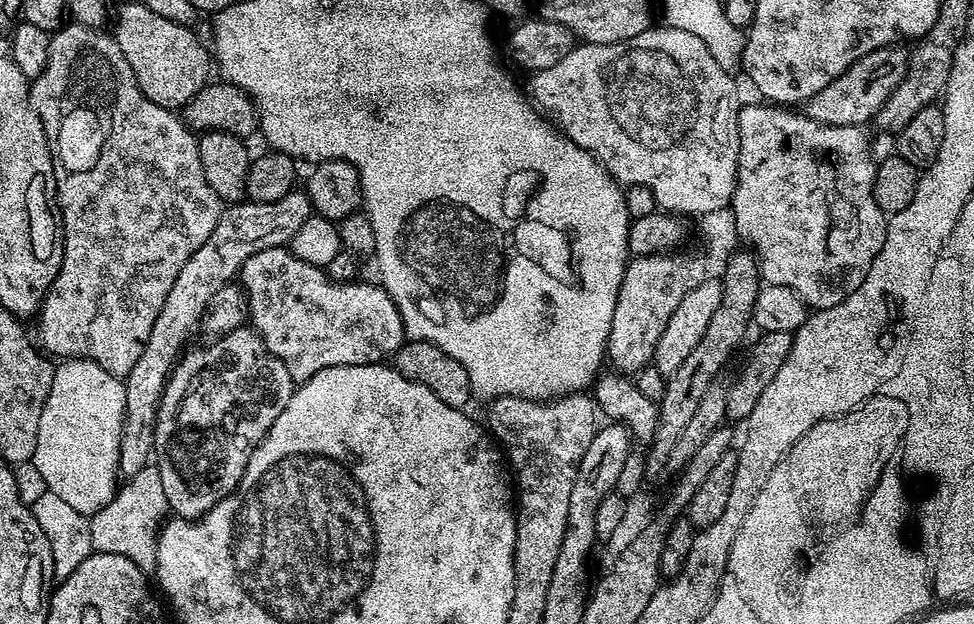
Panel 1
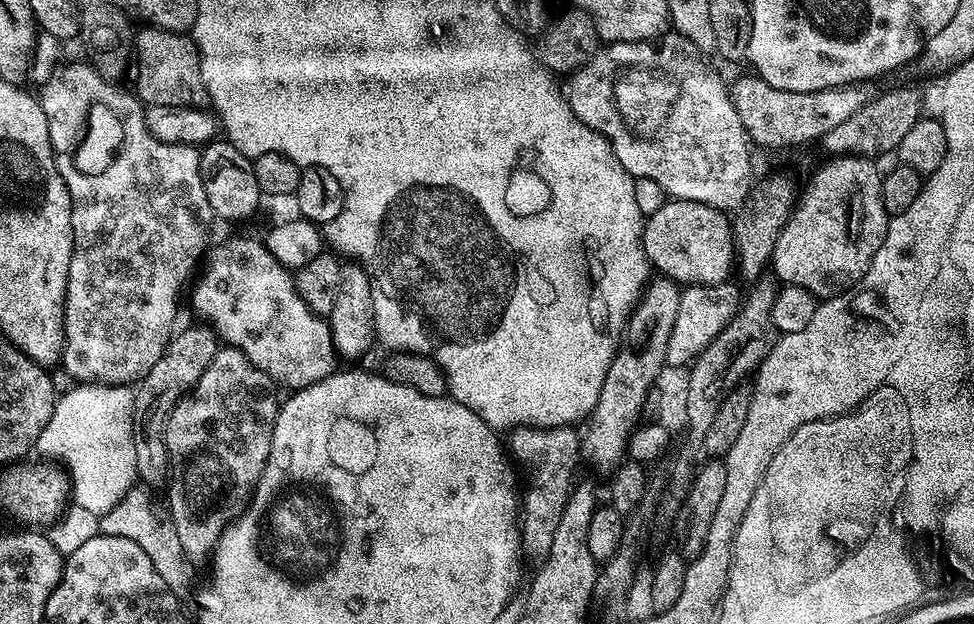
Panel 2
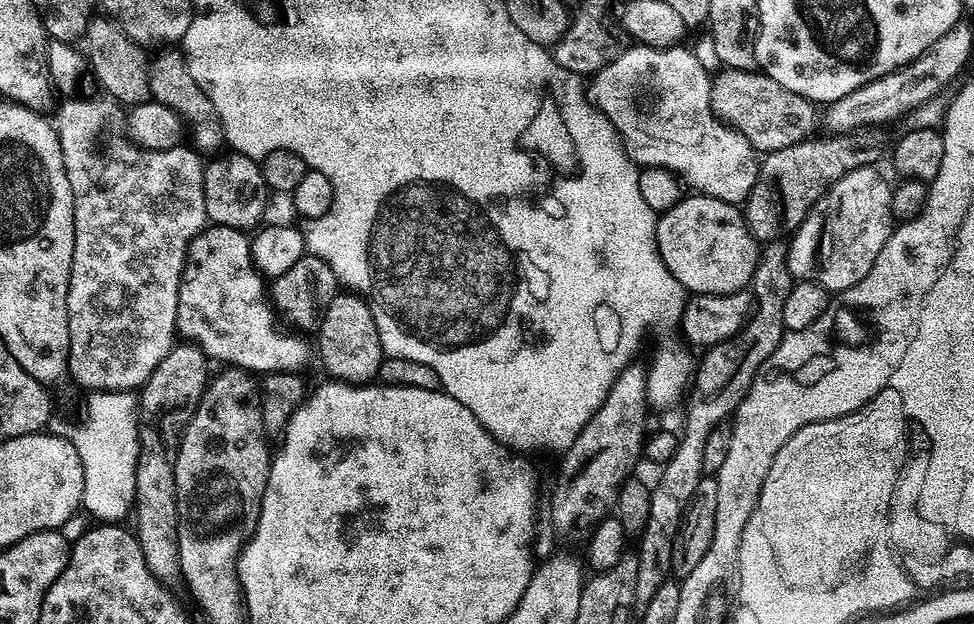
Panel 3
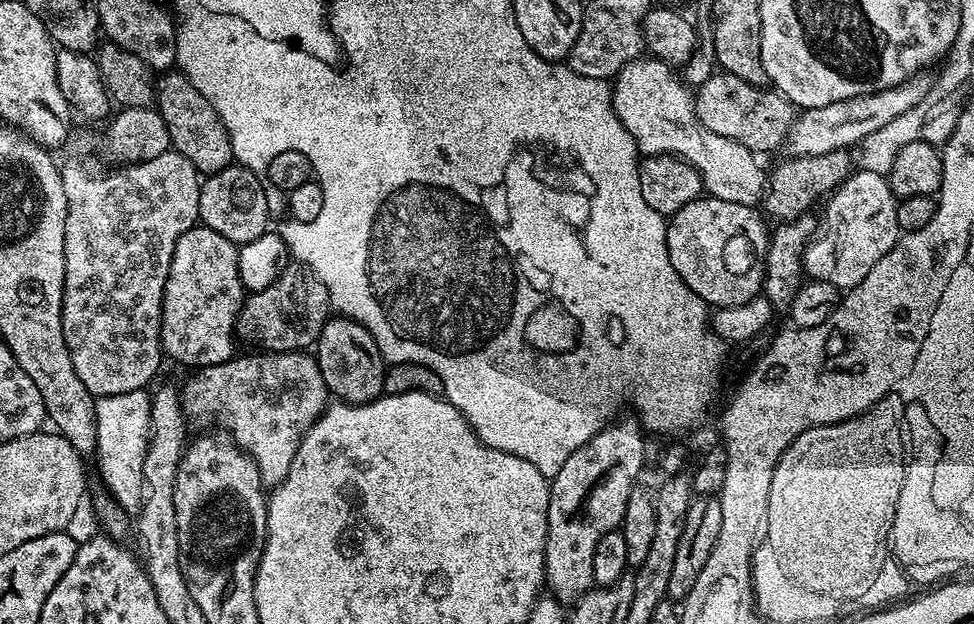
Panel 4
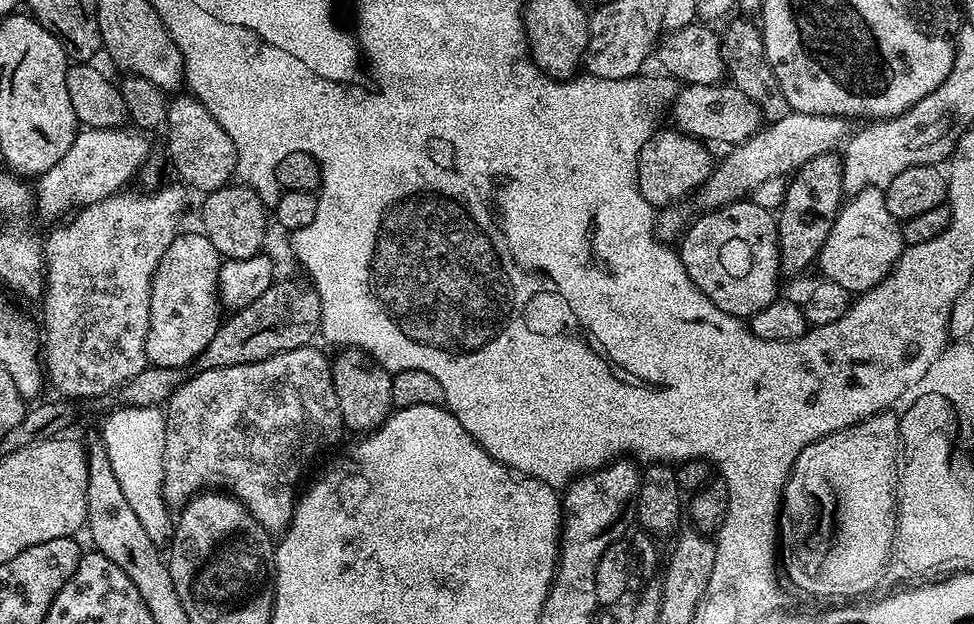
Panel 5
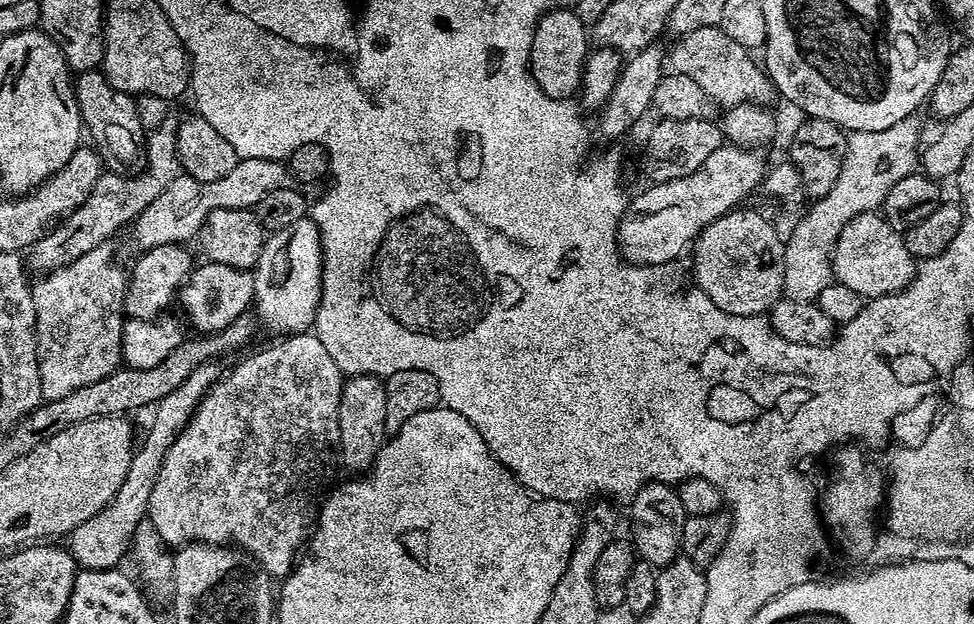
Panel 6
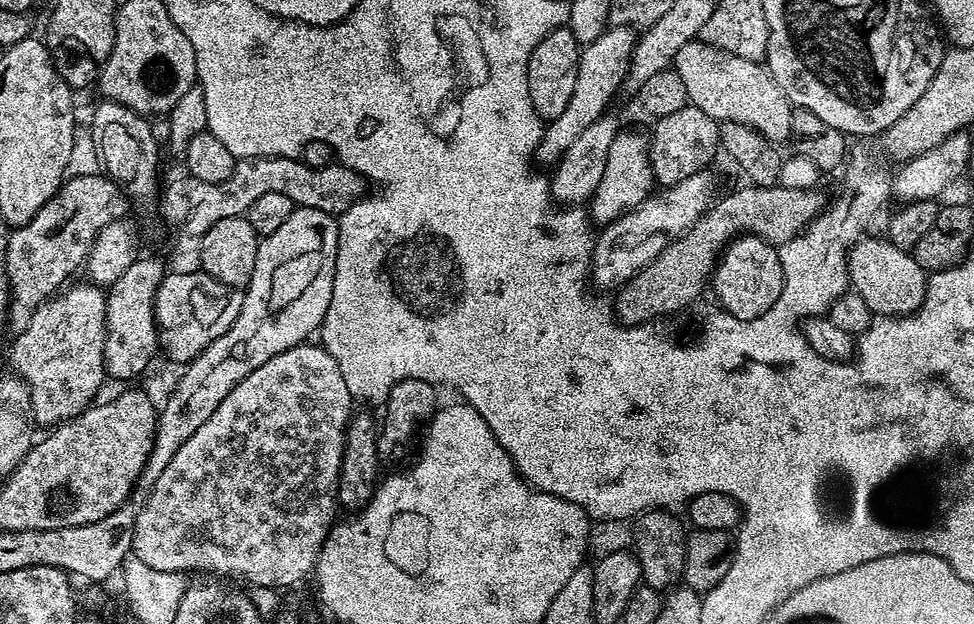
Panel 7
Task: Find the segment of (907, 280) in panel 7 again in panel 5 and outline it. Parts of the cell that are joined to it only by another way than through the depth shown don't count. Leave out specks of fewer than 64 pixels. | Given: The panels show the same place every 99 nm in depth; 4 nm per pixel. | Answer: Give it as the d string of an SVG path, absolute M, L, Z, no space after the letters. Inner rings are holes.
M867 188L855 193L841 207L826 242L820 248L818 267L824 271L823 279L838 282L838 286L850 294L869 292L892 273L905 247L901 221L886 210L883 191Z

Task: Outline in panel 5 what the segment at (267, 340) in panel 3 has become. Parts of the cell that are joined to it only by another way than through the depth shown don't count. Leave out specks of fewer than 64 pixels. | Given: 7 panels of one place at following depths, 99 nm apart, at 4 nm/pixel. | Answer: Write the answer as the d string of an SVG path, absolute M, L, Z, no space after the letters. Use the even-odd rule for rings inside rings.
M181 231L174 238L174 242L170 242L170 246L166 250L166 254L162 254L162 258L158 262L158 270L152 276L152 293L150 294L150 326L148 327L148 337L146 338L146 354L148 362L154 368L178 368L187 369L187 364L191 365L198 358L198 354L202 354L202 350L206 350L206 346L210 346L210 340L214 338L214 334L220 329L222 323L222 305L218 295L220 286L220 266L222 257L218 250L214 250L214 242L210 242L210 238L205 236L203 231L196 232Z

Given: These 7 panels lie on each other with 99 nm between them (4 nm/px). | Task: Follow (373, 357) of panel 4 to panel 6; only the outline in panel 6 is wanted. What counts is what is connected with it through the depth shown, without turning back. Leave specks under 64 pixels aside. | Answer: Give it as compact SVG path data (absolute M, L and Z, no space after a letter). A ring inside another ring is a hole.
M350 376L344 380L342 398L338 406L340 442L338 456L344 459L349 473L363 474L371 468L389 435L386 430L386 390L379 376Z

